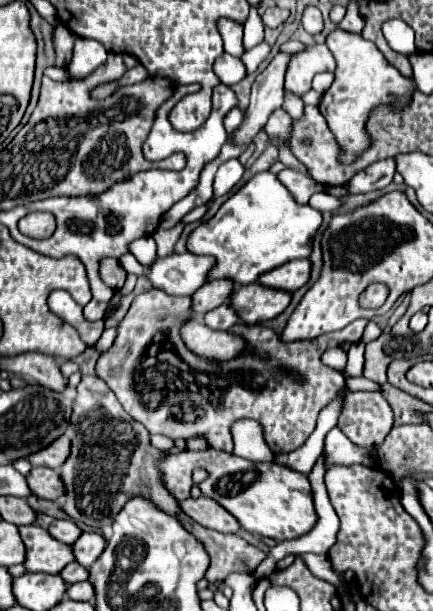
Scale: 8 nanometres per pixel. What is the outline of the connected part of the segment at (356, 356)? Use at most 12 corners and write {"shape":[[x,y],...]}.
{"shape":[[363,342],[349,348],[347,376],[363,376]]}

